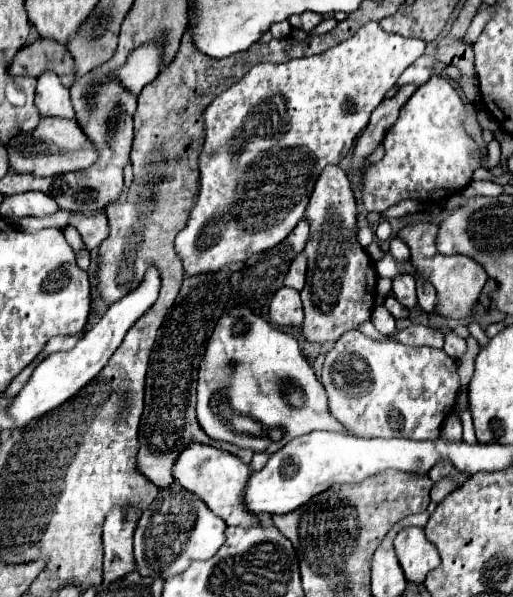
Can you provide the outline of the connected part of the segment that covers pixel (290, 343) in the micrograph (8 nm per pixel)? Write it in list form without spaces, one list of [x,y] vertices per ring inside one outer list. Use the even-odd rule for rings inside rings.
[[[247,307],[227,309],[213,329],[211,341],[199,365],[197,419],[211,439],[265,453],[275,453],[291,439],[315,429],[337,433],[347,431],[343,425],[339,425],[339,421],[335,421],[335,417],[331,417],[325,389],[317,381],[315,371],[311,369],[303,353],[299,351],[297,339],[277,331],[269,321],[255,315]]]

